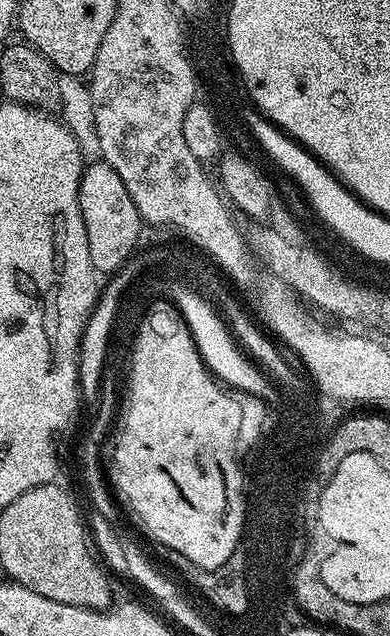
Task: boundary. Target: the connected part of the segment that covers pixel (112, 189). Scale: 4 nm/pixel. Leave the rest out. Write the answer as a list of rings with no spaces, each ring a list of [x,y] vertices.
[[[95,159],[83,168],[78,206],[82,212],[82,231],[88,239],[91,270],[98,275],[117,272],[139,248],[138,236],[144,230],[144,222],[136,211],[136,203],[132,203],[132,195],[128,195],[128,187],[124,187],[124,179],[112,171],[107,161]]]

